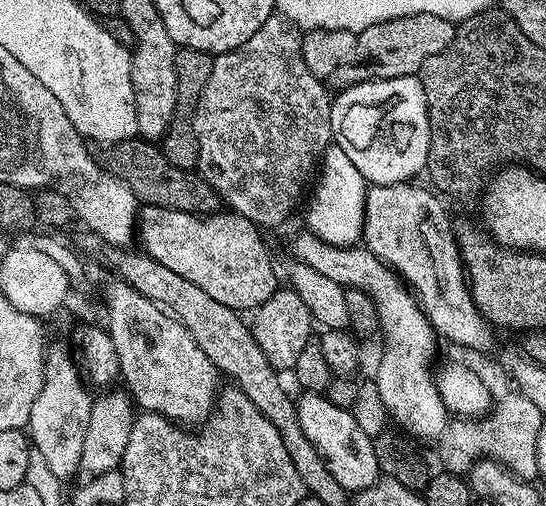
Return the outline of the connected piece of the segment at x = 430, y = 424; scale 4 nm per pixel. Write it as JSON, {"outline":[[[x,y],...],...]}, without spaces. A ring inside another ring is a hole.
{"outline":[[[302,230],[295,238],[293,259],[297,263],[312,266],[312,270],[324,274],[324,278],[332,278],[332,282],[341,284],[347,290],[364,290],[372,302],[376,302],[378,328],[386,335],[386,353],[378,364],[378,373],[373,373],[372,379],[379,387],[389,419],[394,424],[398,423],[398,428],[411,437],[419,436],[422,440],[434,441],[441,438],[446,433],[448,413],[438,393],[438,381],[432,368],[430,372],[430,363],[434,360],[434,351],[440,345],[440,340],[402,277],[370,253],[369,248],[337,248],[326,244],[309,230]]]}

